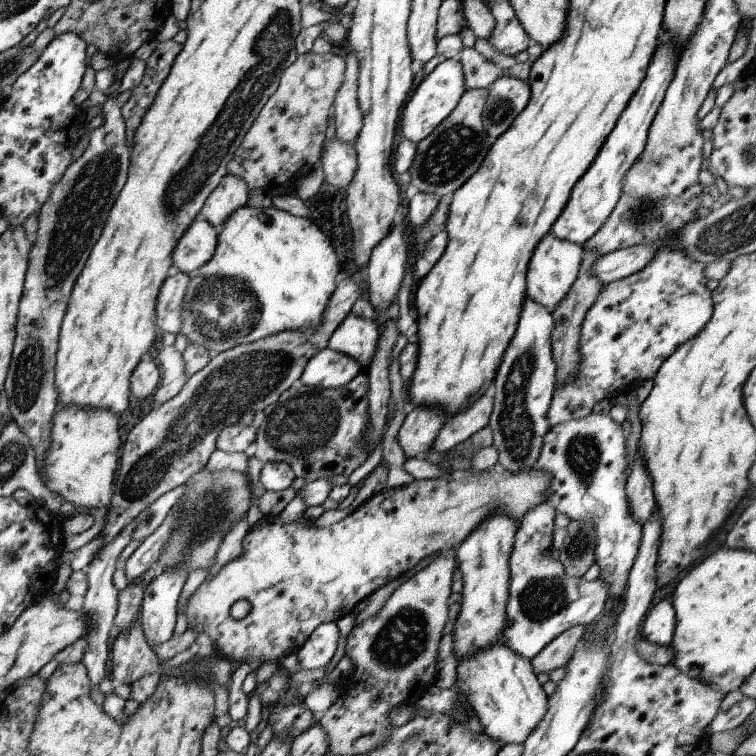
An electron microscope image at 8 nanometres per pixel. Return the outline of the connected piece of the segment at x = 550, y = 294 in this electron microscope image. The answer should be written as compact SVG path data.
M551 230L548 231L537 242L533 250L528 270L526 273L526 284L528 297L532 297L536 302L554 309L556 305L566 296L570 287L578 278L581 260L585 250L579 244L567 240L560 240Z

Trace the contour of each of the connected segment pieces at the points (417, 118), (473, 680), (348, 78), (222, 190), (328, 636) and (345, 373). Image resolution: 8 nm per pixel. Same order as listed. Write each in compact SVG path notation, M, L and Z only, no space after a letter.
M459 58L446 59L438 64L403 106L398 129L402 136L415 143L424 140L456 108L465 89L463 64Z
M499 641L471 657L458 659L458 662L457 680L452 689L460 694L460 698L465 698L468 706L483 726L483 732L493 741L502 745L523 745L546 716L549 701L543 686L538 683L538 677L533 671L531 660L514 653L508 648L508 645Z
M354 56L346 59L345 80L333 100L335 114L335 138L352 145L363 127L363 114L357 99L358 61Z
M227 173L212 194L208 195L201 213L210 224L219 229L237 208L246 205L248 192L249 186L242 177Z
M335 622L320 624L296 651L300 669L314 670L326 666L336 652L340 636Z
M327 346L307 362L299 382L306 386L335 389L351 382L362 369L355 358L336 352Z

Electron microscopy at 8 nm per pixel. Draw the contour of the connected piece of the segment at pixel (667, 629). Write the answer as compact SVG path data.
M664 599L658 602L645 616L640 628L640 638L657 645L670 646L675 626L676 613L673 603Z

